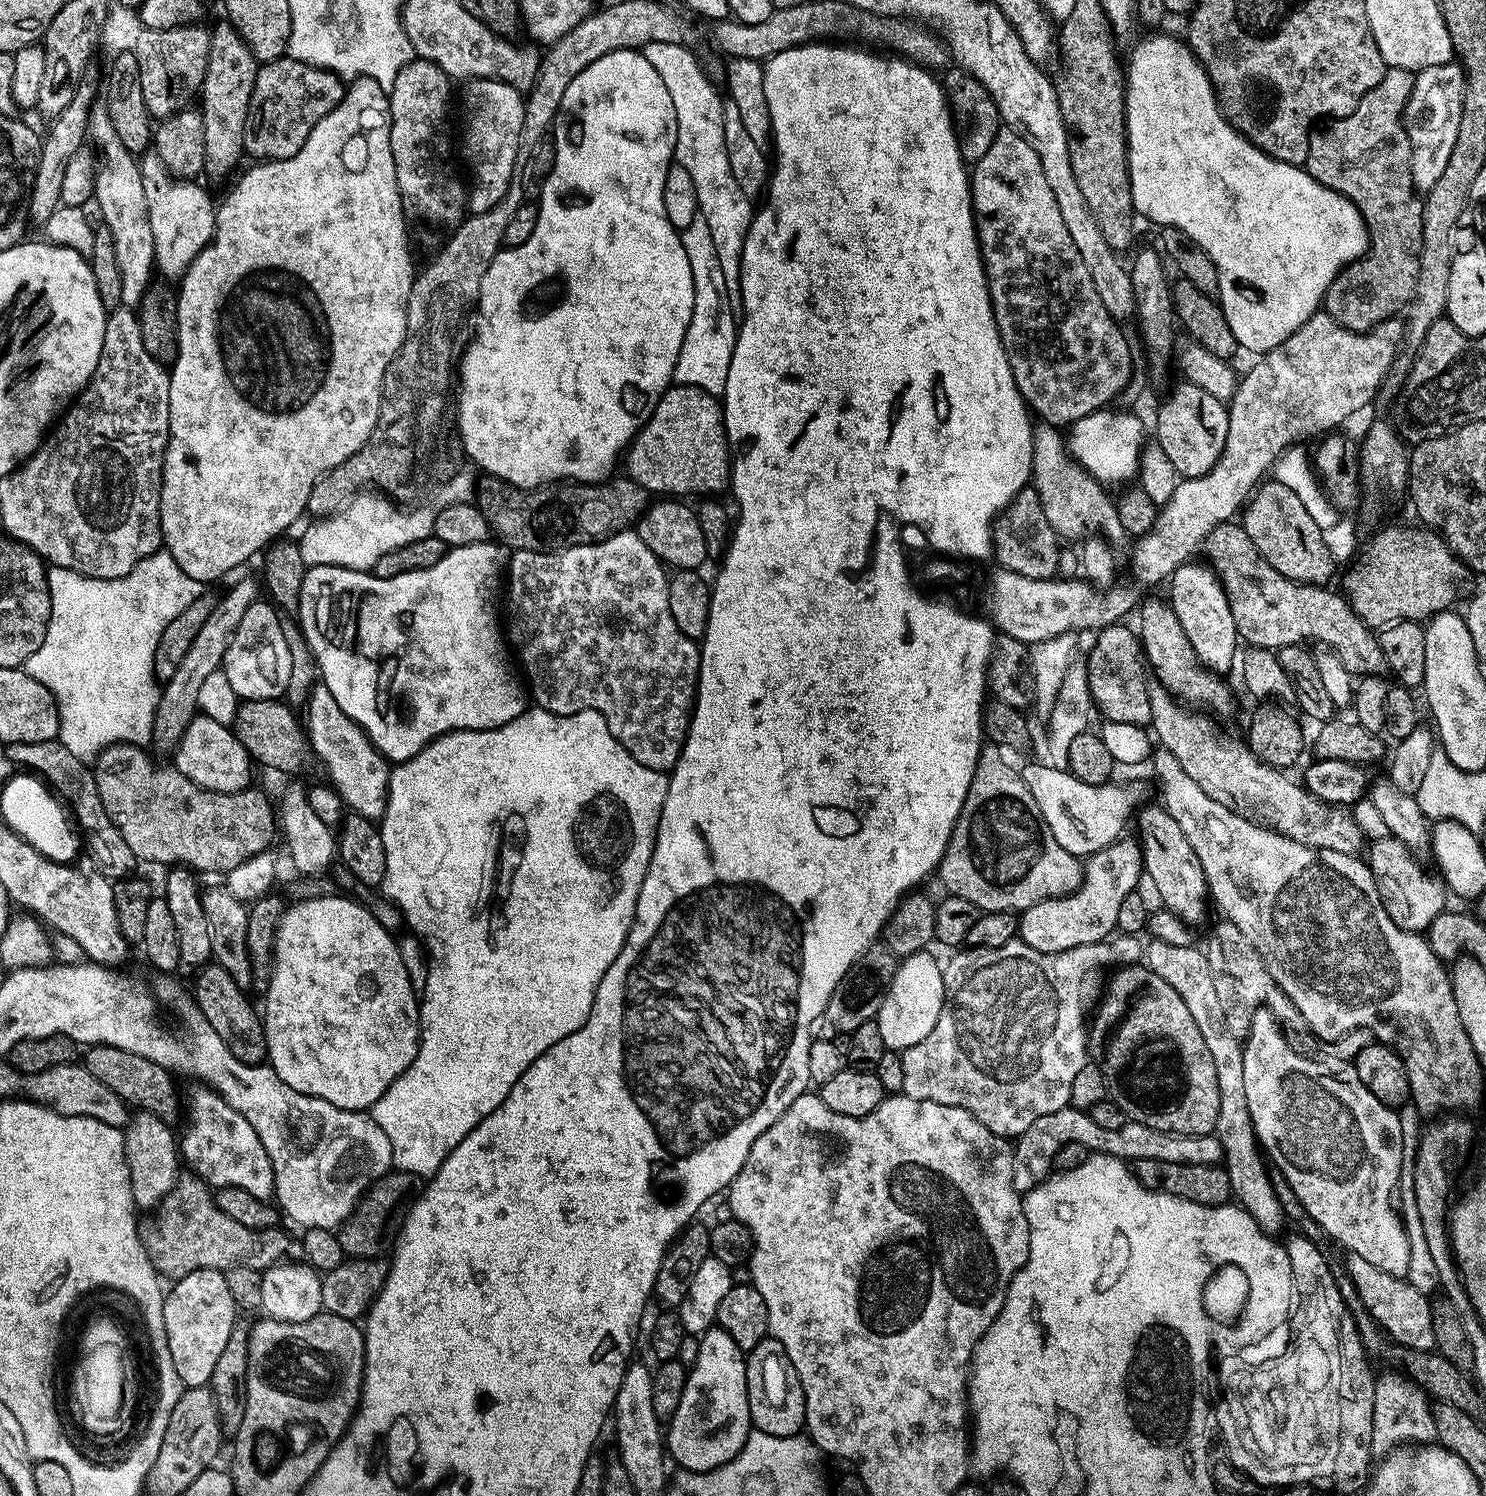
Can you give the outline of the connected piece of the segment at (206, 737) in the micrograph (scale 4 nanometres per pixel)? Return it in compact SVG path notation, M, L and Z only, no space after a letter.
M197 714L190 722L186 734L180 740L180 746L174 753L175 771L185 776L190 782L215 792L242 792L246 787L244 781L244 760L246 753L235 731L214 718Z

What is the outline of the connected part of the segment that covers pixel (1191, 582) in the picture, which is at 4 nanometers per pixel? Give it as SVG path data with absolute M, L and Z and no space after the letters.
M1189 562L1178 566L1170 577L1172 596L1170 603L1174 614L1178 614L1178 622L1182 622L1182 630L1186 630L1186 638L1190 638L1190 646L1201 664L1209 672L1225 674L1232 668L1236 660L1236 623L1234 614L1230 614L1230 604L1224 593L1216 571L1207 563Z

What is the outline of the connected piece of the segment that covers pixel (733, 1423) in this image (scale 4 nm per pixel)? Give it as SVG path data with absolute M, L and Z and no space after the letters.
M713 1326L699 1337L698 1358L691 1365L686 1382L686 1390L682 1394L682 1402L678 1402L678 1410L672 1415L666 1428L666 1448L674 1459L680 1463L681 1469L689 1472L709 1472L719 1464L730 1462L740 1453L752 1428L750 1402L746 1390L746 1356L745 1353L726 1334L726 1330Z

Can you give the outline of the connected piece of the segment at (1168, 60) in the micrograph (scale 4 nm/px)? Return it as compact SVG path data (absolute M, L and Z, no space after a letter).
M1152 36L1144 41L1140 48L1132 52L1132 61L1126 64L1126 145L1128 148L1128 180L1132 183L1132 206L1137 213L1149 216L1156 224L1164 224L1168 228L1176 228L1185 232L1214 262L1218 270L1218 286L1220 295L1218 303L1220 309L1226 314L1226 320L1230 322L1230 328L1234 330L1234 338L1241 349L1246 353L1256 352L1263 354L1274 350L1294 330L1298 330L1309 318L1321 311L1324 303L1324 295L1328 293L1329 286L1334 278L1348 264L1360 259L1368 250L1368 227L1362 218L1362 214L1343 196L1341 192L1328 188L1322 182L1318 182L1299 164L1287 164L1266 155L1264 151L1251 144L1249 140L1240 134L1238 129L1224 117L1220 110L1220 101L1216 98L1216 90L1212 86L1212 79L1205 72L1204 67L1183 39L1175 40L1172 36Z

